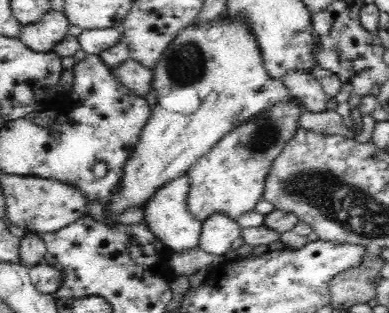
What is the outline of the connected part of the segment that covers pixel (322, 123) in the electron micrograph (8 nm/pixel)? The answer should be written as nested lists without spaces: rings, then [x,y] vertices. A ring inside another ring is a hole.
[[[303,110],[300,113],[298,124],[307,131],[320,134],[339,134],[348,138],[354,138],[356,131],[343,123],[343,117],[336,111],[323,111],[323,113],[313,113]]]

